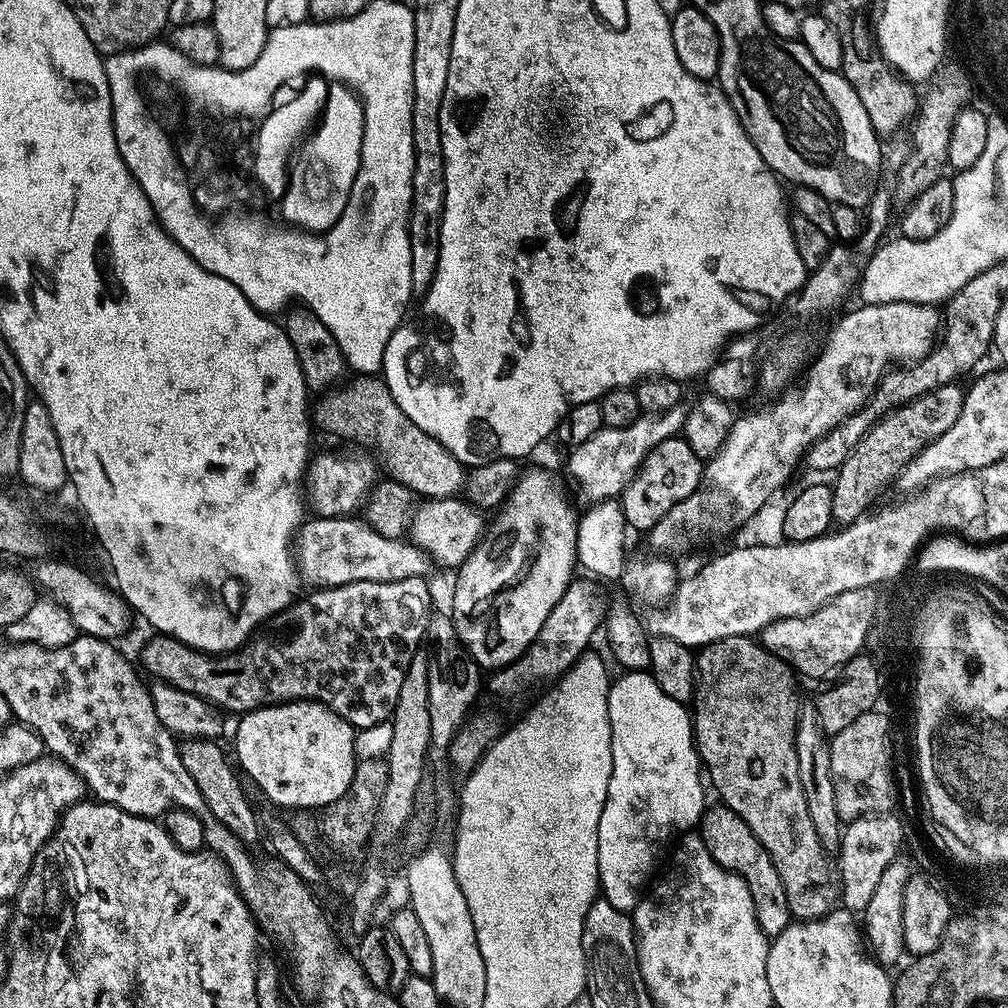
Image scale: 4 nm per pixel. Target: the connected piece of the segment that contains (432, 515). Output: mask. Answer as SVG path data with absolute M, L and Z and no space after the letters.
M428 498L415 505L410 521L410 539L428 553L428 559L433 565L441 564L444 568L456 570L482 539L486 520L480 516L483 515L464 498Z

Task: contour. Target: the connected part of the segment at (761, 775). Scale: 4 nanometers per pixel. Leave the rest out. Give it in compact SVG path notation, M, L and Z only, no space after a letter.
M731 636L730 638L722 638L721 640L716 640L713 644L706 644L703 645L699 649L698 655L695 657L696 662L696 675L698 677L698 691L695 693L694 696L694 705L696 704L696 712L694 711L694 740L695 743L698 745L698 751L700 754L700 758L703 764L703 767L706 769L706 776L707 779L710 781L712 779L712 784L716 787L716 792L720 795L719 799L726 805L726 807L734 810L736 814L738 814L744 822L748 826L750 826L750 830L752 833L756 835L758 838L758 842L762 845L766 851L770 854L770 858L772 859L772 864L778 870L778 878L782 878L782 890L786 890L786 902L790 906L790 910L792 911L793 917L797 921L804 921L804 920L814 920L818 917L822 917L827 915L830 912L834 905L837 903L838 900L838 888L837 885L834 883L834 868L828 865L828 860L830 860L829 853L824 851L824 847L822 846L822 842L818 842L818 833L814 830L814 822L810 822L810 810L806 810L806 794L802 794L802 778L798 774L798 754L796 753L796 726L800 722L800 717L802 715L802 709L800 709L800 696L796 693L796 680L798 681L797 673L793 670L791 666L785 661L780 660L776 655L772 652L768 652L764 649L764 645L757 642L753 639L752 636Z

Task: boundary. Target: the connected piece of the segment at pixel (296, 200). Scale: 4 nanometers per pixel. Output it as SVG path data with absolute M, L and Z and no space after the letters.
M329 83L324 111L315 125L314 131L303 141L302 147L291 165L288 188L278 204L284 211L285 218L288 219L284 220L289 225L306 232L323 234L340 221L346 210L346 202L350 198L350 190L354 186L354 178L358 174L363 133L364 108L360 105L359 96L352 89L345 88L342 84Z

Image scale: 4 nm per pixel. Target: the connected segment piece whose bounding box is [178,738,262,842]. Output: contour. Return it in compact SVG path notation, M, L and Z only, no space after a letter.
M181 739L178 747L182 758L182 766L186 766L186 774L190 774L190 778L194 778L194 786L198 786L206 806L224 826L242 841L253 842L252 840L258 839L259 836L261 839L262 828L256 825L256 812L252 809L251 802L244 797L244 788L240 785L241 777L230 760L230 765L228 765L228 760L224 757L224 752L218 745L219 743L216 740Z

